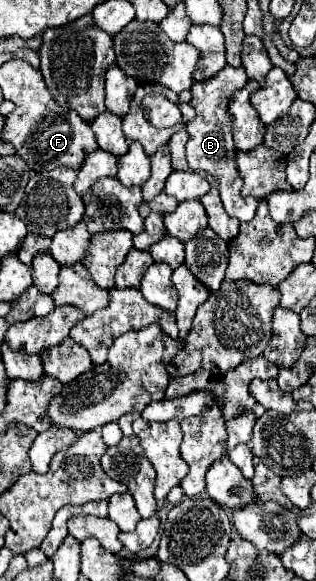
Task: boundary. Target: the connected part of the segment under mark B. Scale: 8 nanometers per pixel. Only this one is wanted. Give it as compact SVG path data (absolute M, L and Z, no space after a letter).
M225 65L221 69L221 73L217 73L217 77L211 77L209 81L193 83L193 89L191 89L193 97L191 97L189 103L195 107L197 117L195 117L195 121L185 125L185 129L189 133L189 141L187 141L187 163L189 163L189 167L197 167L195 171L205 171L219 181L221 201L223 201L225 211L231 217L239 219L241 223L251 221L253 215L255 215L255 209L261 203L255 197L241 197L241 175L237 173L237 163L233 161L233 157L237 155L237 149L235 149L233 131L231 131L229 101L231 101L231 97L237 89L245 87L247 81L249 79L245 77L243 67Z

